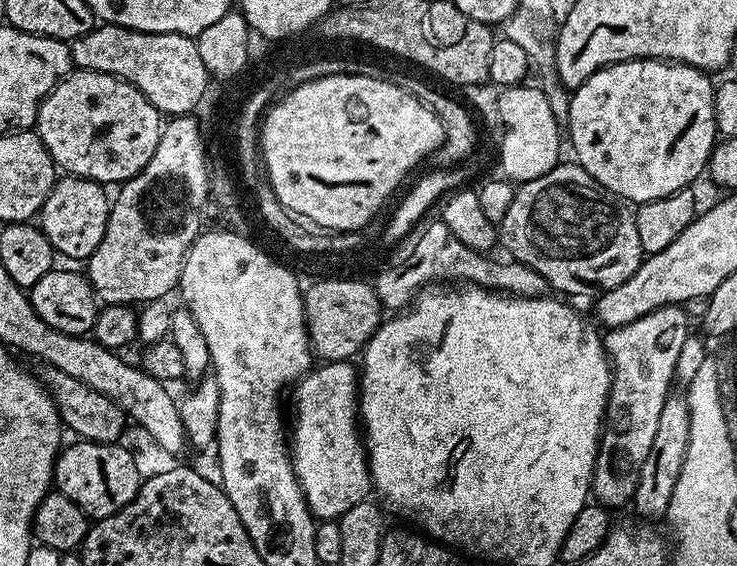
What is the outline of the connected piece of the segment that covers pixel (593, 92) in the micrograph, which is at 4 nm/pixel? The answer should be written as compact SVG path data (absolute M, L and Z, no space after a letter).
M623 60L617 64L607 64L605 68L599 68L594 74L582 82L571 93L569 102L569 124L566 129L566 136L572 139L572 148L576 151L574 156L575 163L581 168L587 170L594 180L597 180L608 192L612 192L624 202L631 202L639 206L657 200L666 198L678 190L689 187L702 173L707 169L708 160L712 157L712 150L718 143L718 133L716 123L714 122L714 84L709 73L701 72L699 68L691 68L688 64L673 64L666 60Z

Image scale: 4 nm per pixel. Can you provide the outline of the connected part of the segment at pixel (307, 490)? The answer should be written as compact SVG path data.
M329 360L319 366L305 372L291 389L290 451L300 489L313 517L317 521L339 521L350 506L369 499L374 485L362 439L357 365L352 360Z

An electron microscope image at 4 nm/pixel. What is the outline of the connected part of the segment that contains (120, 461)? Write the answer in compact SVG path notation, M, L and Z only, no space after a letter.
M80 440L63 449L56 458L56 474L54 488L70 498L84 511L85 516L93 521L106 518L118 510L122 510L133 500L140 489L142 475L136 460L120 448L119 443L95 444L92 440Z

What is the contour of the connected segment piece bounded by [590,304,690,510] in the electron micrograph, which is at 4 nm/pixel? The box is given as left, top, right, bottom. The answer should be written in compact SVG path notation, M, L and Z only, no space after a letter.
M668 304L626 326L603 333L604 350L612 366L612 385L590 492L609 510L631 505L638 490L638 474L642 474L642 466L650 454L662 406L673 391L678 354L682 354L682 346L690 334L684 311L683 307Z

